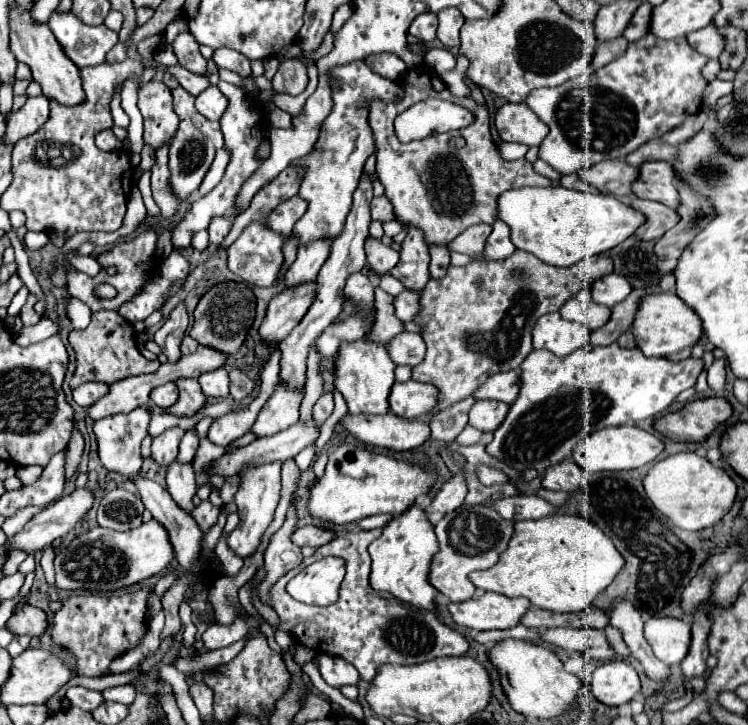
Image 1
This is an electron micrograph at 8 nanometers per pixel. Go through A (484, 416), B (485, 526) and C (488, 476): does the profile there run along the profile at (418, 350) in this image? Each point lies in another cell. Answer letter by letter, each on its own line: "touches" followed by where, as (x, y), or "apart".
A: apart
B: apart
C: apart

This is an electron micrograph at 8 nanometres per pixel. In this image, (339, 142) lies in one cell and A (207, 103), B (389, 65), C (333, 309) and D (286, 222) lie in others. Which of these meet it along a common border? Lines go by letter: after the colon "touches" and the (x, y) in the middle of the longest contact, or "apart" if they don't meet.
A: apart
B: touches (378, 72)
C: touches (349, 207)
D: touches (302, 214)

